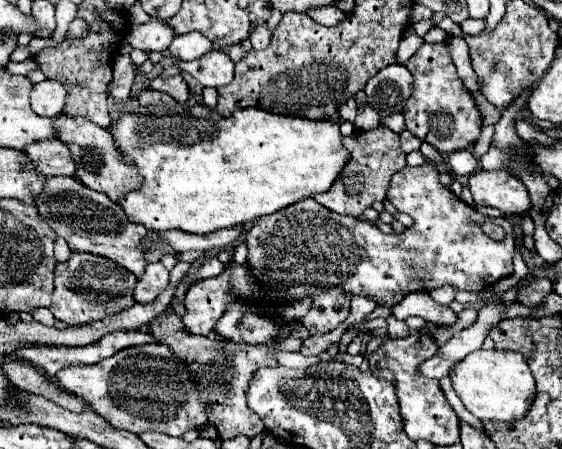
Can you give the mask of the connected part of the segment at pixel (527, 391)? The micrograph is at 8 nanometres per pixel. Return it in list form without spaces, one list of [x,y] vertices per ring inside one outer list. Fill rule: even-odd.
[[[476,350],[450,370],[452,386],[466,410],[480,420],[520,420],[526,416],[534,398],[534,376],[520,352]]]

